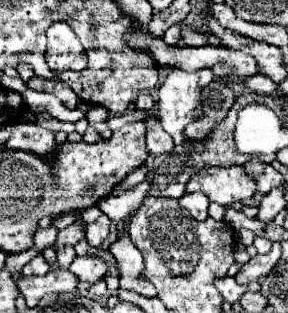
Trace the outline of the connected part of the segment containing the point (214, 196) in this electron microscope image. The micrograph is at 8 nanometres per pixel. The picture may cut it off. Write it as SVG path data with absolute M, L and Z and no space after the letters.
M242 166L202 168L188 180L186 192L204 192L210 202L230 206L234 202L250 200L256 192L256 182L244 172Z

